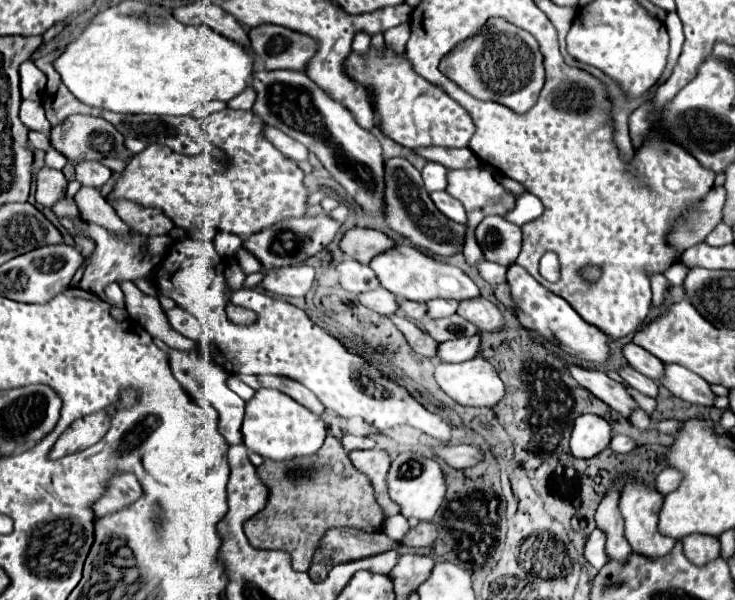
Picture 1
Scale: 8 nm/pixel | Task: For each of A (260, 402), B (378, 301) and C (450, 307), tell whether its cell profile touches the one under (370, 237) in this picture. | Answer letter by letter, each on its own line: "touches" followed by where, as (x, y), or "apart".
A: apart
B: apart
C: apart

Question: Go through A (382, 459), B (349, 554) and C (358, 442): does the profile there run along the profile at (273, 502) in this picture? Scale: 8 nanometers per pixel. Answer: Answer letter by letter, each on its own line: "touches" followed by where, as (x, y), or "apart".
A: touches (368, 482)
B: touches (336, 527)
C: touches (343, 447)

